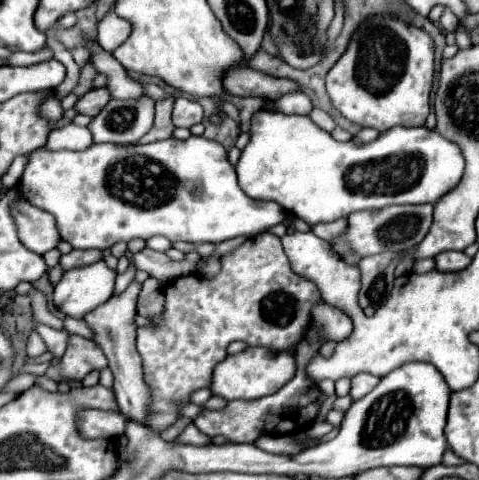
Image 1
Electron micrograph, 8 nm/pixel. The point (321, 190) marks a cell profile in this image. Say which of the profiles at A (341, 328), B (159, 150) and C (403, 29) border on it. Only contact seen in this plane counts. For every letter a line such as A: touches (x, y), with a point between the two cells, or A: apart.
A: apart
B: touches (253, 197)
C: touches (403, 126)

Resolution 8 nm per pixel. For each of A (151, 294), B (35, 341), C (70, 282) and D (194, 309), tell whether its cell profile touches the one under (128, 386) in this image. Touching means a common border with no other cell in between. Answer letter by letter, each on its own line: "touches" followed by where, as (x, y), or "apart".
A: touches (137, 299)
B: apart
C: touches (98, 306)
D: touches (143, 375)

